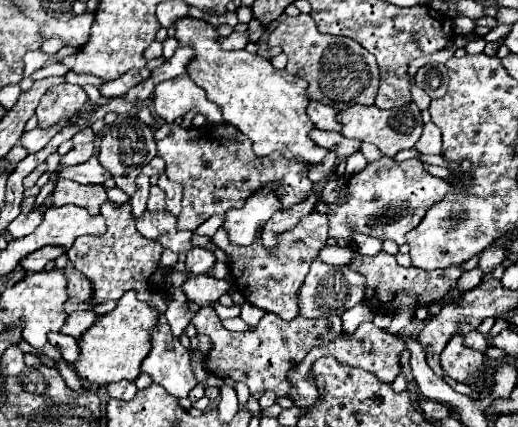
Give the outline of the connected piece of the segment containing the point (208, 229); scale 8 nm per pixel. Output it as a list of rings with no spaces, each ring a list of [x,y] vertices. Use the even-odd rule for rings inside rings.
[[[224,214],[212,216],[212,218],[208,218],[202,226],[198,226],[196,234],[204,234],[204,236],[210,236],[210,238],[212,238],[212,234],[214,234],[222,224],[224,224]]]

